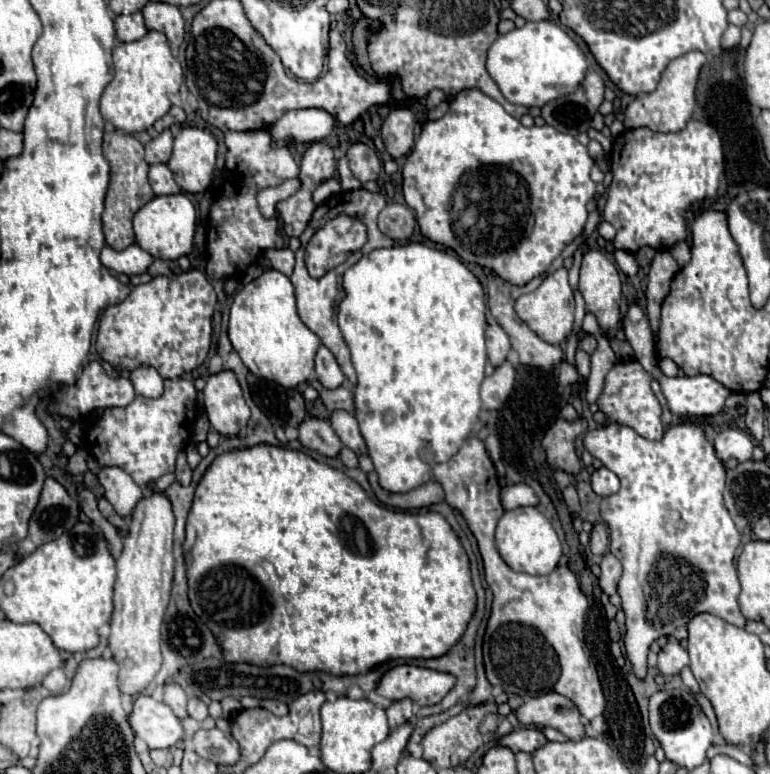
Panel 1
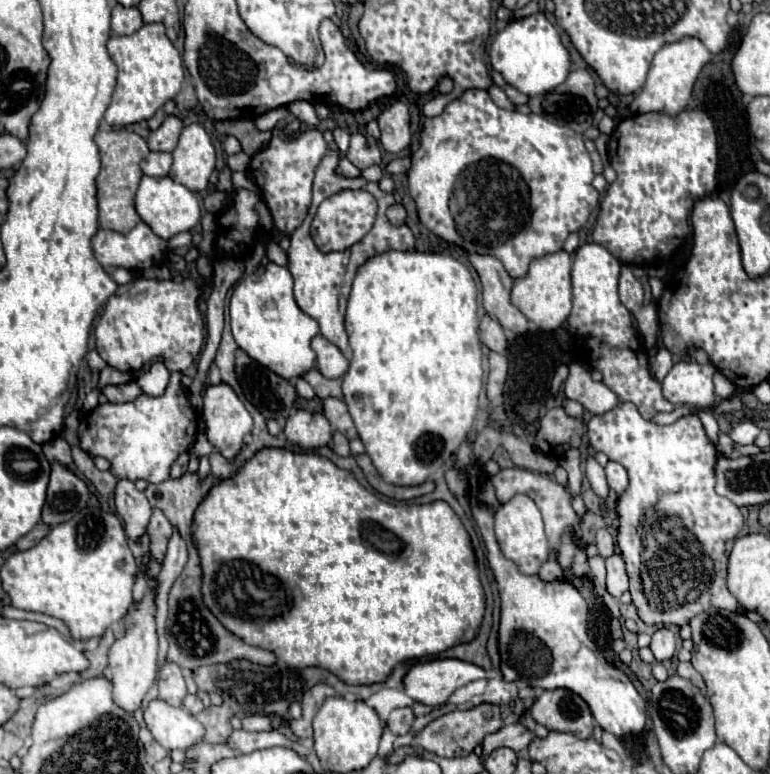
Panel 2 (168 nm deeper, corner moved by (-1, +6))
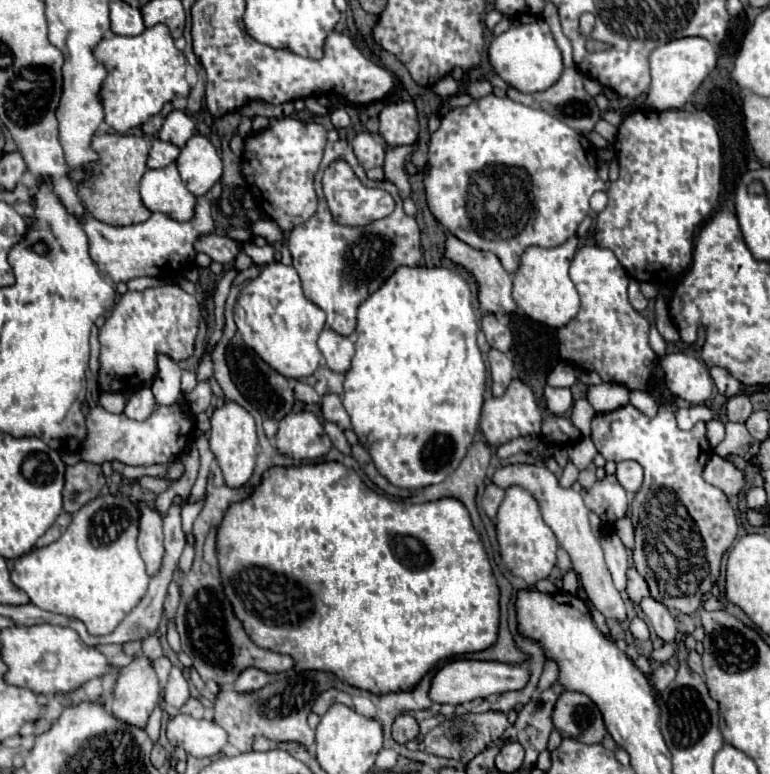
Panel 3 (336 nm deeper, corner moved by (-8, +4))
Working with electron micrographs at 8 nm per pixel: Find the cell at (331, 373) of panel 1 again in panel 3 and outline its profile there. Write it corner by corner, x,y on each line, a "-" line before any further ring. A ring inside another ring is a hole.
324,328
318,338
318,348
326,358
326,366
334,372
348,372
354,356
354,342
350,336
342,336
332,328

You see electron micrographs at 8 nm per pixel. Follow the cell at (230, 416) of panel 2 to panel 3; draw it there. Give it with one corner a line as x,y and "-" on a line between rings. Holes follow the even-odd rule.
226,402
224,406
214,410
212,428
210,428
208,436
210,450
214,452
216,462
220,464
226,486
230,486
230,488
244,486
252,478
254,468
256,468
256,444
258,444
258,440
256,440
254,418
240,404

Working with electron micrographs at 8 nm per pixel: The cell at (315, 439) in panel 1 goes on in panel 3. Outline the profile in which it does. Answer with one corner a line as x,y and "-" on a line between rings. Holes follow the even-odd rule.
312,412
288,414
278,424
276,448
294,460
316,460
332,448
322,424

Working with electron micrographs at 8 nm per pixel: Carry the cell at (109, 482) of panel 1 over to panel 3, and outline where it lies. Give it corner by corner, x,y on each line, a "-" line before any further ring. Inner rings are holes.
140,504
140,536
138,536
138,548
142,554
142,560
146,562
148,576
156,576
162,568
164,558
164,544
162,544
162,518
148,506

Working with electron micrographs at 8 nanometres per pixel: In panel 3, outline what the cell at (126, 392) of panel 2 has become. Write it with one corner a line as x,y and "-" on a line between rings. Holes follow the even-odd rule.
144,386
128,398
124,414
132,420
146,420
156,410
156,406
158,404
156,404
156,398
152,396
152,390
148,386

